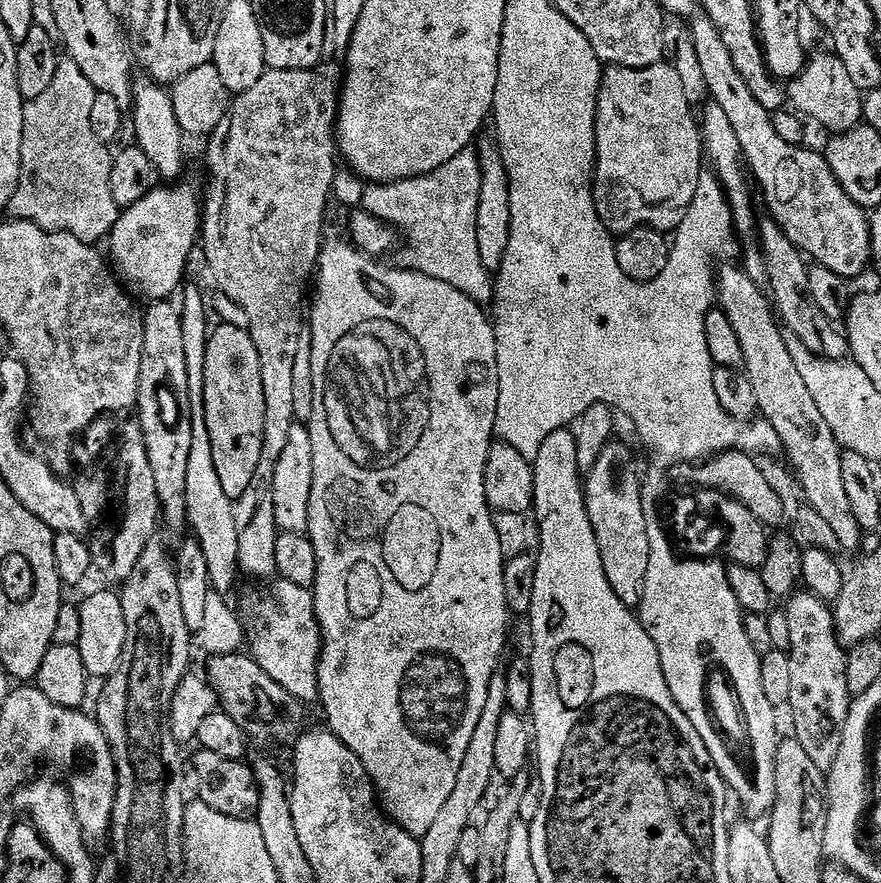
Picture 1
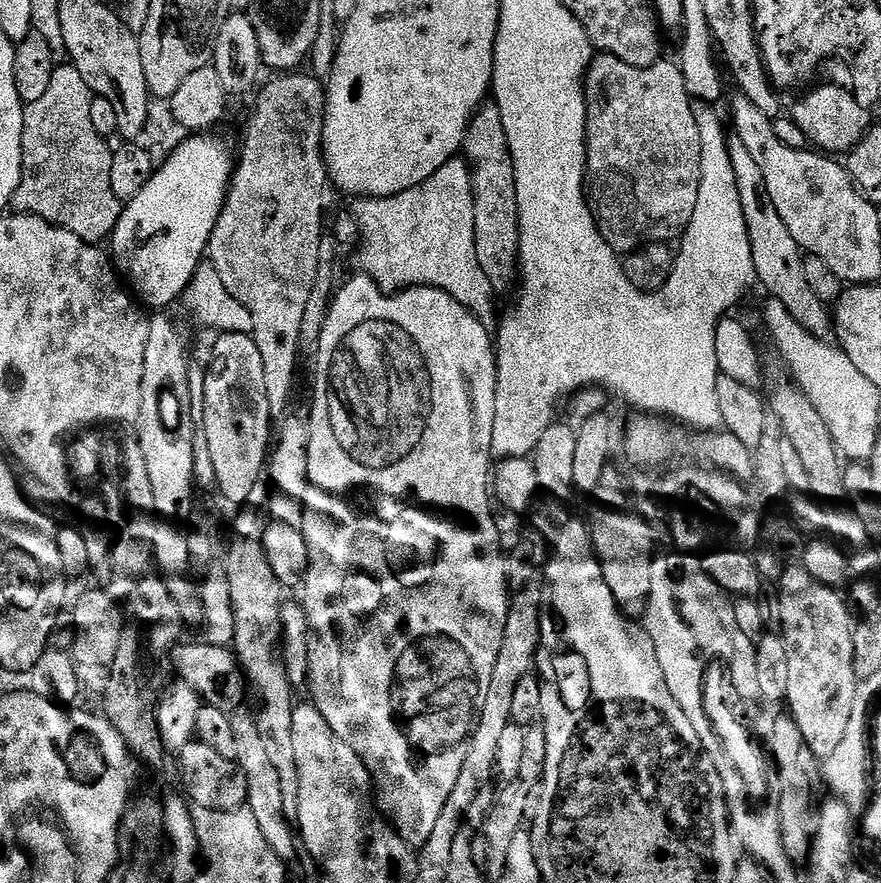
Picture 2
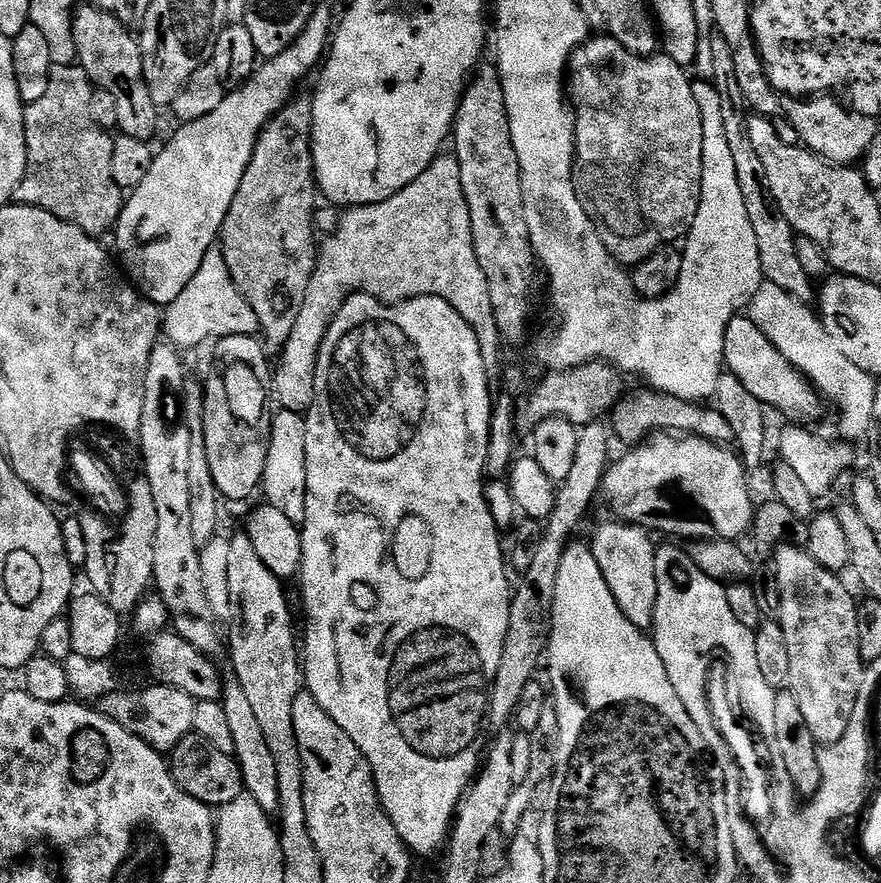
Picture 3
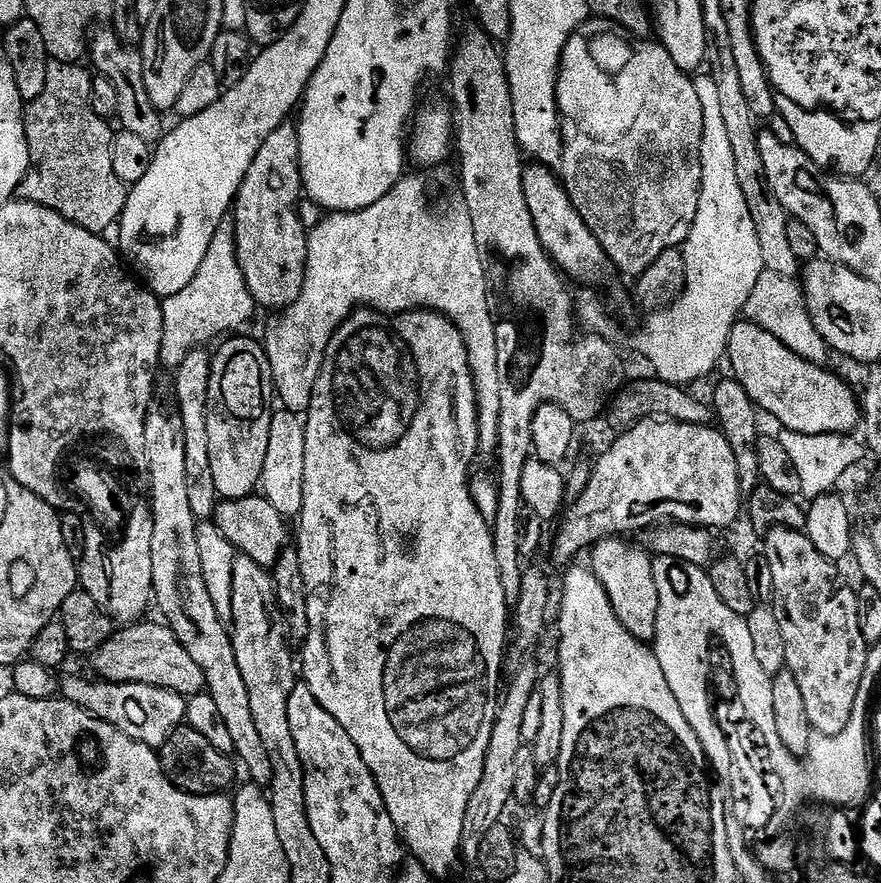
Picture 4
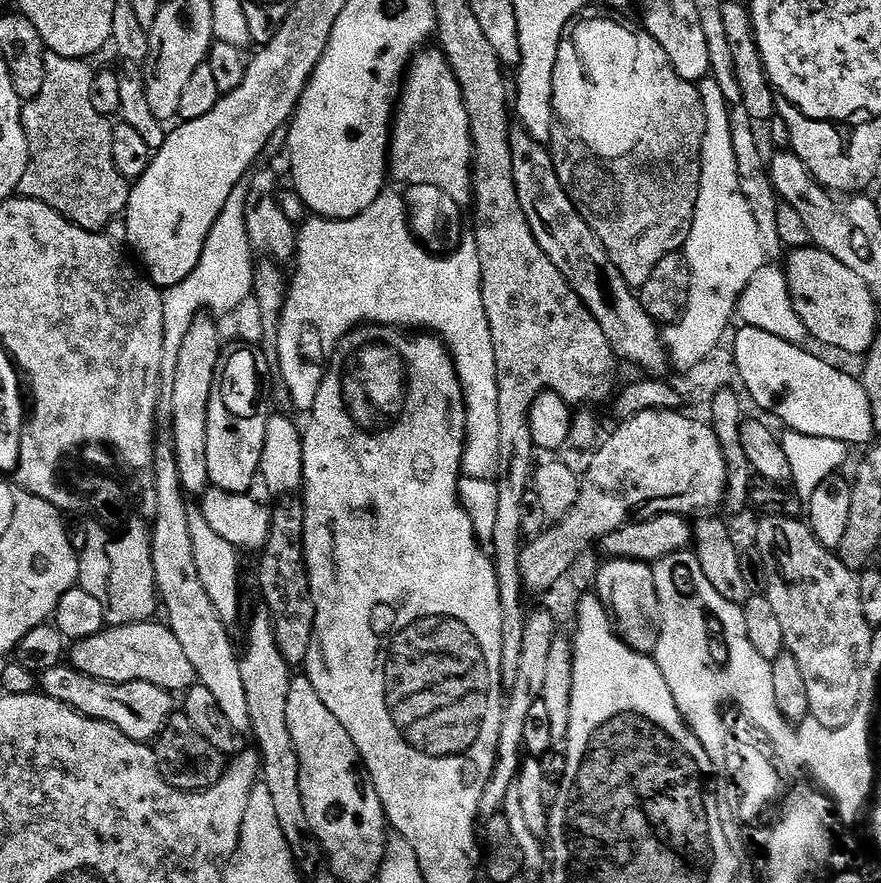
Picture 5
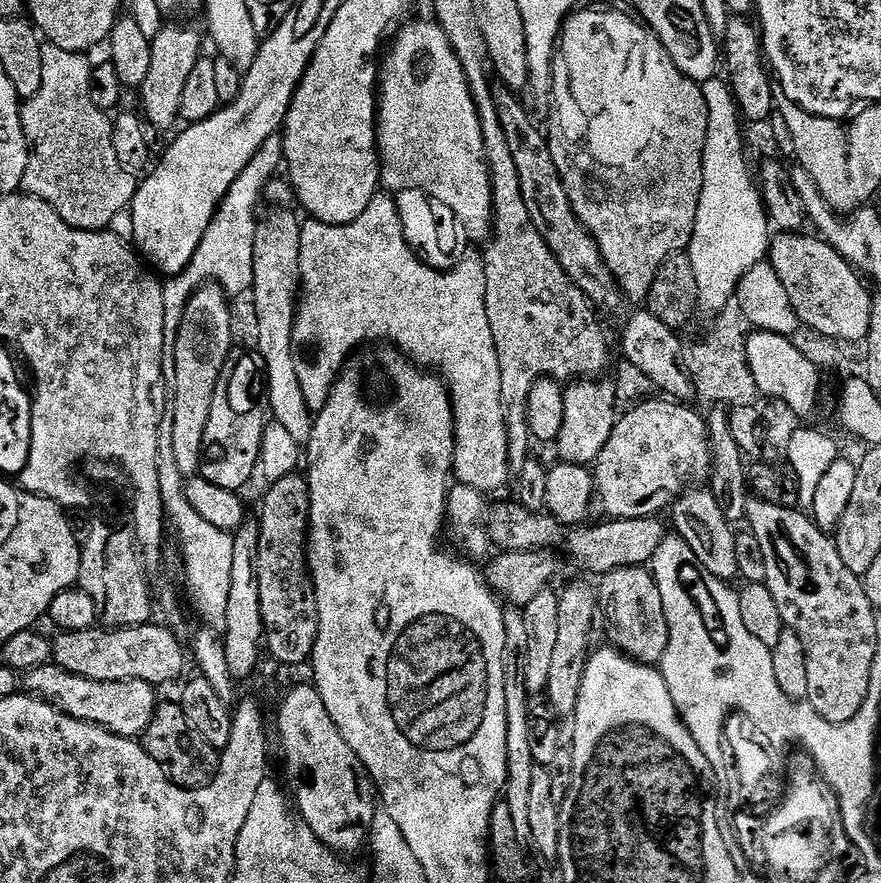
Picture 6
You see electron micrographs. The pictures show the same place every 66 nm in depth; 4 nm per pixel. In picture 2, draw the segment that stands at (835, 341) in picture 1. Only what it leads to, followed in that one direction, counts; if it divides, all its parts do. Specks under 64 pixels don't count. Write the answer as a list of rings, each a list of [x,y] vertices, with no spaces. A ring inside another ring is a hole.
[[[732,134],[727,139],[730,163],[737,182],[738,201],[745,215],[746,230],[749,231],[750,250],[753,252],[759,287],[764,287],[771,299],[782,302],[782,306],[786,306],[797,322],[812,334],[821,338],[831,337],[834,332],[833,313],[829,305],[824,304],[814,290],[810,290],[810,282],[806,282],[806,253],[798,246],[798,242],[794,242],[794,234],[790,234],[786,222],[782,222],[782,214],[778,214],[778,206],[774,206],[774,198],[770,198],[770,189],[766,187],[766,174],[762,174],[750,150],[746,150],[746,142],[742,142],[742,138]]]

